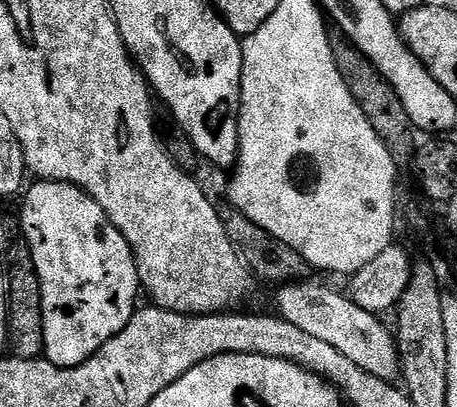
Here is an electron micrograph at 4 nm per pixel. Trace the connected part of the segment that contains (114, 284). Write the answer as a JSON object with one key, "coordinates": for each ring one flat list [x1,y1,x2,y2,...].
{"coordinates":[[37,181,34,184,23,195,21,231,37,267,43,297,43,355,57,367,74,367,90,359,131,321,138,306,137,262,123,233,111,225,107,213,86,191,80,191,70,183]]}

